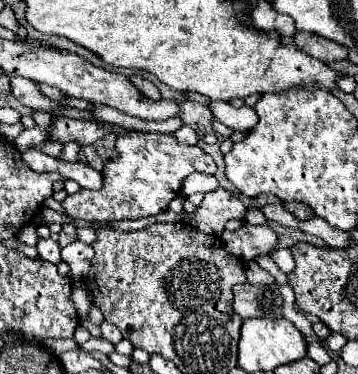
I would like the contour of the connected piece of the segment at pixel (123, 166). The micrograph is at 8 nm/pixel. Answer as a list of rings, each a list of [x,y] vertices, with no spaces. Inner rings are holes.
[[[123,132],[117,136],[119,156],[109,160],[103,170],[105,188],[101,192],[79,190],[79,194],[67,196],[63,208],[73,218],[91,222],[147,218],[167,210],[169,202],[179,194],[181,182],[193,174],[215,174],[217,166],[213,158],[199,146],[181,146],[173,134],[153,132]]]

